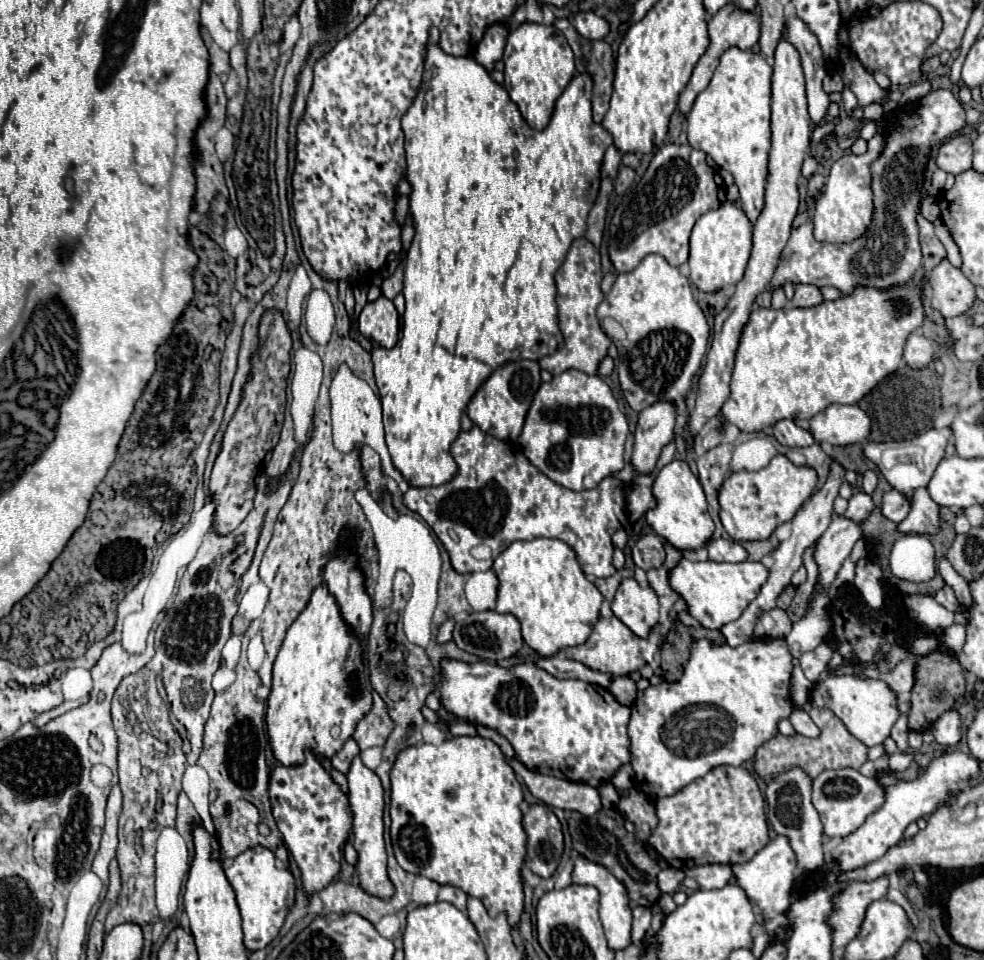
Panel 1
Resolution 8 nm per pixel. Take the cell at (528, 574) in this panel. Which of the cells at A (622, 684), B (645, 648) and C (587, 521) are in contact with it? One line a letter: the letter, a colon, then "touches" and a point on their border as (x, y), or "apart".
A: apart
B: touches (585, 640)
C: touches (548, 537)

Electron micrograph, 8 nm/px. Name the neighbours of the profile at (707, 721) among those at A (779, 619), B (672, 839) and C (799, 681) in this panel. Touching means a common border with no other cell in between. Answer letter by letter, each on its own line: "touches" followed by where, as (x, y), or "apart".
A: touches (770, 639)
B: touches (698, 777)
C: touches (790, 685)

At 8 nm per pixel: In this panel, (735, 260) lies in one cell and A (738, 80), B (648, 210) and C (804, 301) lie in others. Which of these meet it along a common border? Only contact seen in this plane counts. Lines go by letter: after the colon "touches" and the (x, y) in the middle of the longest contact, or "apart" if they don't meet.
A: touches (745, 213)
B: touches (692, 229)
C: apart

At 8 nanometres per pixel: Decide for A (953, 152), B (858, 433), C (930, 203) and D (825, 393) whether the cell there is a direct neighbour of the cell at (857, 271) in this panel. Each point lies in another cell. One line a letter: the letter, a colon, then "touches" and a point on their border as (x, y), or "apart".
A: touches (947, 138)
B: apart
C: touches (920, 202)
D: touches (882, 289)

